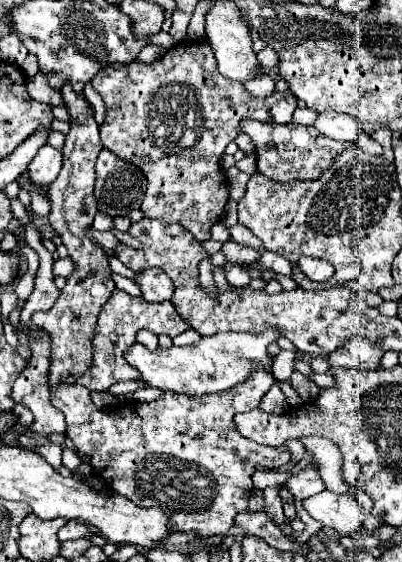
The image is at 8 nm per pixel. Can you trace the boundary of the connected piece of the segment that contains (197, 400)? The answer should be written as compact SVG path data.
M258 369L258 373L250 373L250 377L248 377L246 381L242 381L242 383L230 387L230 389L218 391L218 393L208 393L208 395L182 395L182 393L170 393L170 391L166 391L160 399L156 399L156 401L152 401L152 403L136 403L136 401L120 403L120 405L116 405L116 411L98 409L98 407L92 403L92 399L90 399L90 391L88 391L86 387L82 387L82 385L76 385L76 383L60 381L56 387L48 387L48 389L50 389L50 403L52 403L56 409L60 409L60 411L64 413L64 417L66 417L66 425L68 425L68 427L66 427L66 437L74 443L76 455L80 457L82 463L86 463L86 465L92 467L92 471L108 485L110 491L114 491L114 493L118 493L118 495L122 495L122 497L128 497L130 501L134 501L136 505L142 505L142 507L148 507L148 505L160 507L162 511L170 513L170 517L168 517L168 519L170 519L170 521L168 521L170 531L174 531L174 533L194 533L196 539L206 541L206 539L210 539L210 537L214 537L214 535L224 537L224 535L228 533L228 529L234 525L236 515L238 515L240 511L248 511L248 499L250 499L252 489L254 489L254 487L252 487L252 479L250 479L252 473L254 473L254 469L256 469L254 465L266 465L266 467L274 467L274 465L276 465L274 469L282 469L282 467L290 461L290 451L286 451L286 449L274 449L274 447L266 447L266 445L258 445L256 441L250 441L250 439L242 437L242 435L238 433L238 427L234 425L234 419L232 419L234 413L250 411L250 409L258 407L260 401L262 401L262 397L266 395L266 391L268 391L272 385L274 385L274 377L272 377L270 373Z

